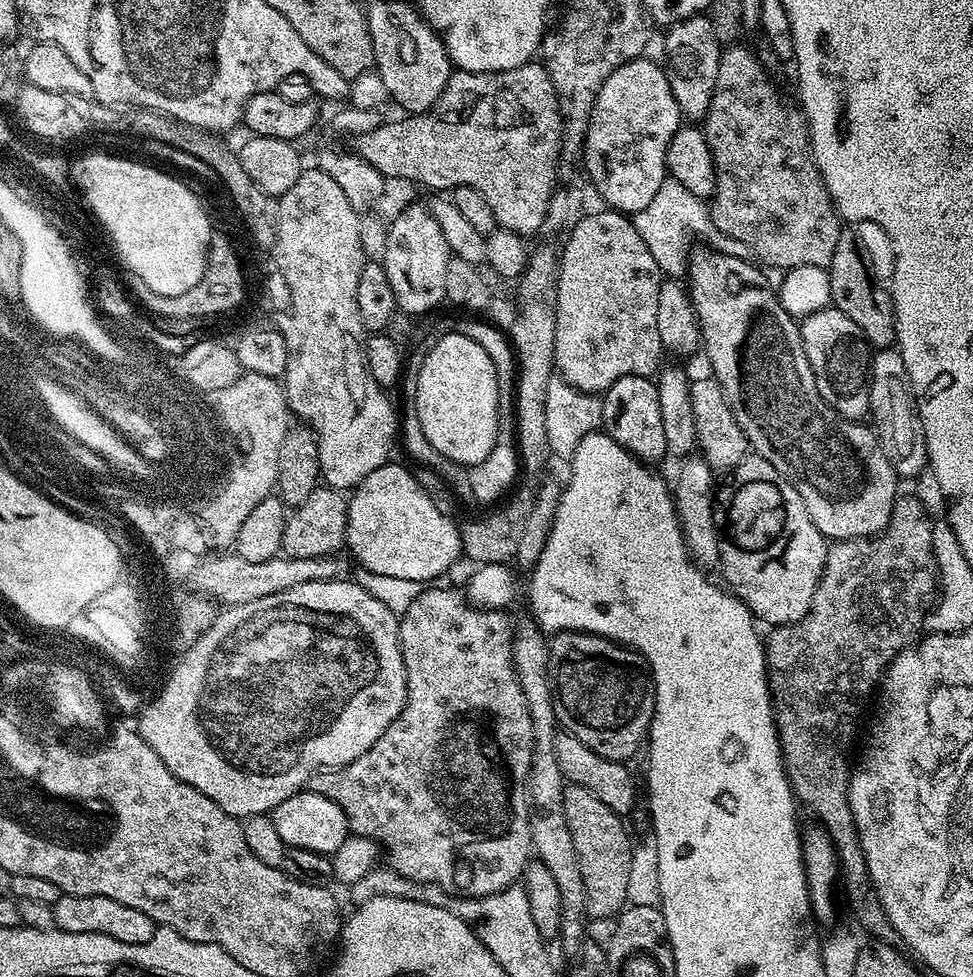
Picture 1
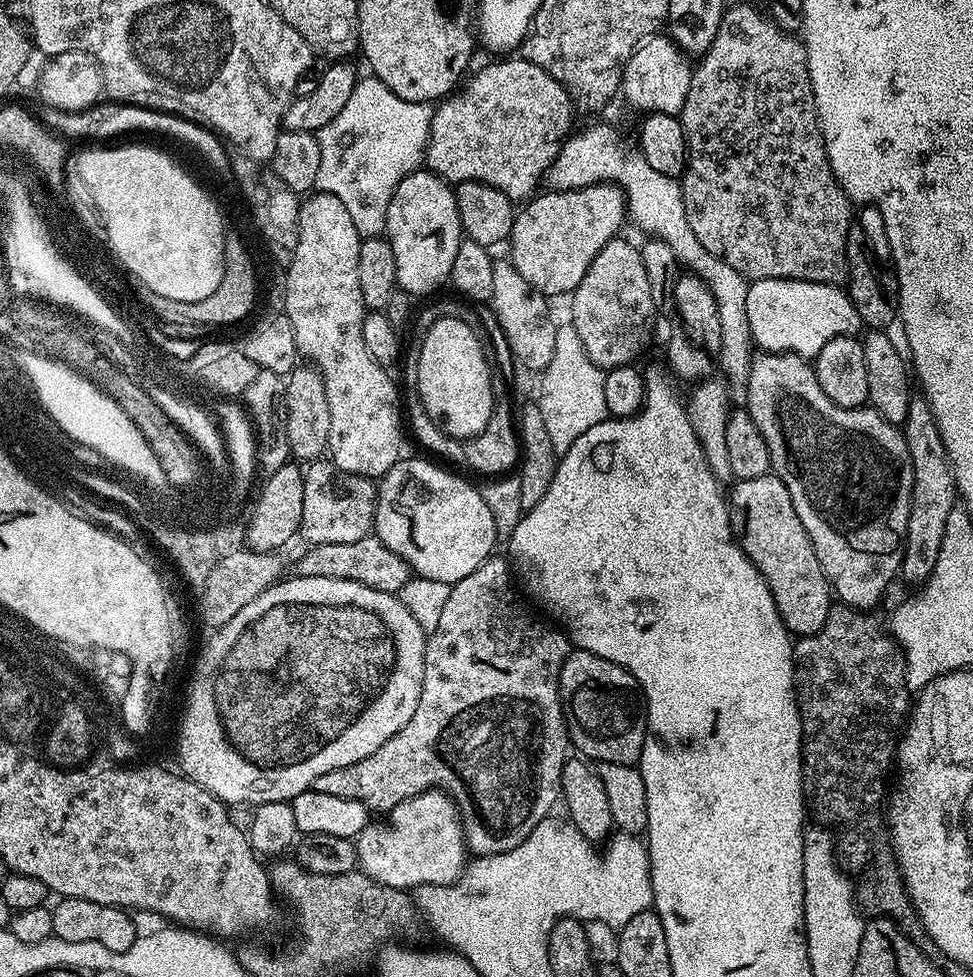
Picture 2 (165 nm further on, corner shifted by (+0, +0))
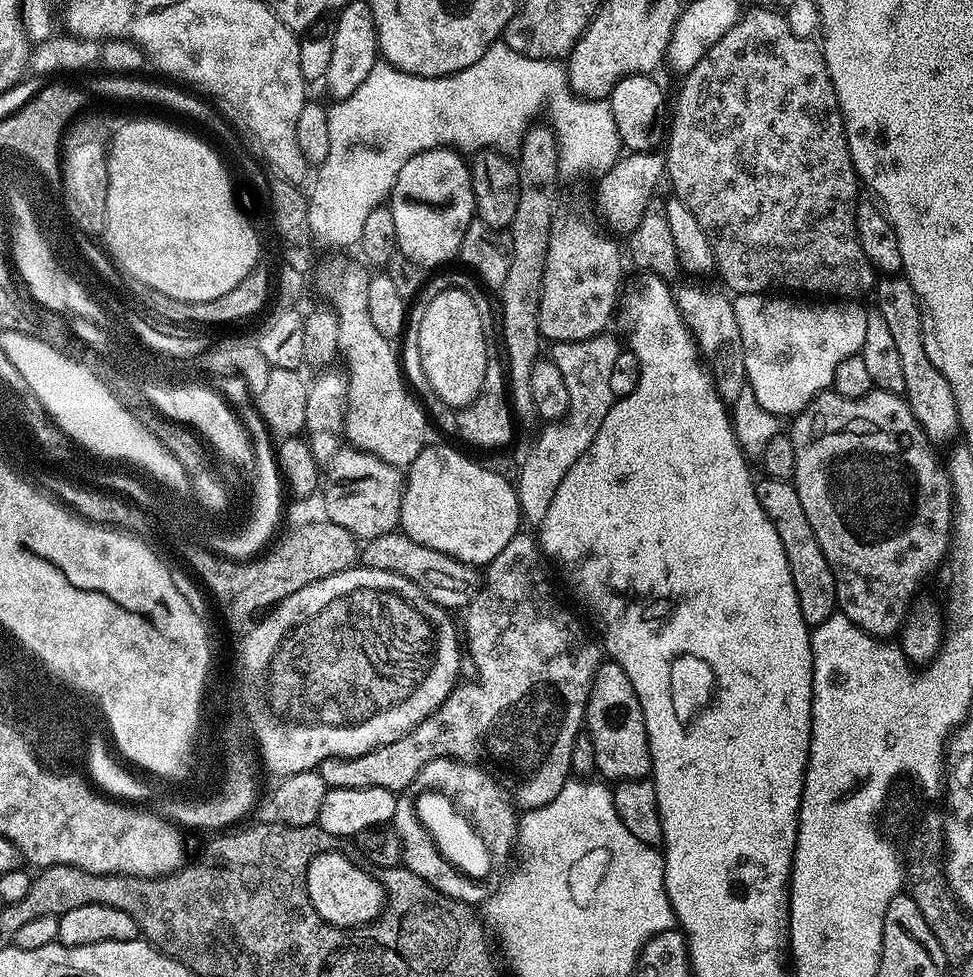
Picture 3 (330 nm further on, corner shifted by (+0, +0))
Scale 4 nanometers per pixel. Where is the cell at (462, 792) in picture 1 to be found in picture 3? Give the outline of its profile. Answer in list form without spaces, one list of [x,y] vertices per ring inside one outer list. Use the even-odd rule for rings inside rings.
[[[527,531],[517,532],[510,542],[506,542],[498,558],[486,565],[476,596],[463,613],[462,632],[466,637],[467,655],[468,652],[472,655],[472,664],[476,667],[476,684],[457,683],[434,714],[386,746],[361,756],[335,756],[323,760],[318,771],[328,789],[385,788],[400,794],[411,789],[422,766],[430,762],[454,759],[479,765],[487,752],[496,763],[495,775],[517,809],[546,806],[546,802],[564,789],[572,772],[570,754],[574,754],[574,738],[578,738],[585,727],[584,711],[588,709],[594,674],[602,663],[602,648],[584,633],[579,618],[570,609],[563,608],[559,598],[552,593],[552,584],[544,569],[546,560],[537,537]]]

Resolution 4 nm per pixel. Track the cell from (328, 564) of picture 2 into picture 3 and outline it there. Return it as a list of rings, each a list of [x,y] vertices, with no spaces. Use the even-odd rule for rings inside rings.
[[[400,530],[378,534],[372,540],[363,541],[358,560],[363,567],[386,570],[406,578],[414,586],[418,586],[418,590],[422,590],[422,594],[426,594],[430,602],[449,610],[467,609],[469,602],[476,596],[476,589],[482,583],[481,573],[473,565],[463,564],[450,554],[430,550],[430,546],[414,542],[414,538],[404,535]]]

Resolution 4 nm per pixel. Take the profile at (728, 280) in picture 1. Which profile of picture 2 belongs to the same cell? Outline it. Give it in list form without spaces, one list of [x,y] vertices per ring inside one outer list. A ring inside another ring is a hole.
[[[761,351],[759,354],[753,355],[746,395],[748,395],[746,411],[750,414],[750,418],[754,418],[758,430],[762,430],[762,438],[766,438],[766,448],[770,450],[771,471],[786,486],[786,490],[790,490],[794,510],[798,510],[798,518],[802,518],[802,526],[814,546],[814,554],[818,554],[818,562],[822,566],[822,570],[828,576],[828,583],[832,585],[835,599],[852,608],[875,609],[874,606],[883,598],[884,591],[891,586],[892,579],[900,576],[900,563],[904,560],[906,526],[910,522],[914,466],[903,431],[871,406],[865,406],[859,410],[838,406],[822,390],[822,386],[818,386],[815,367],[805,357],[796,356],[793,352]]]

